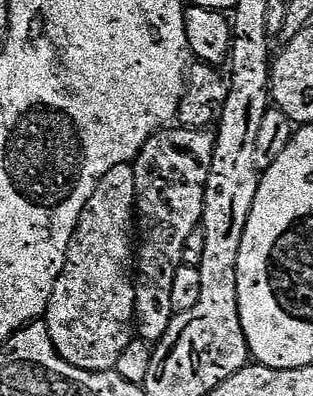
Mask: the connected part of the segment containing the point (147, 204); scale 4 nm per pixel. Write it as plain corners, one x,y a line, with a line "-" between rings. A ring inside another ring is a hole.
166,127
151,137
135,161
139,228
145,231
146,236
146,240
139,244
140,284
135,328
140,339
142,336
152,342
164,340
173,322
173,283
177,277
177,267
182,263
181,251
193,227
202,223
207,185
211,180
207,166
214,161
215,136
212,131
177,127

